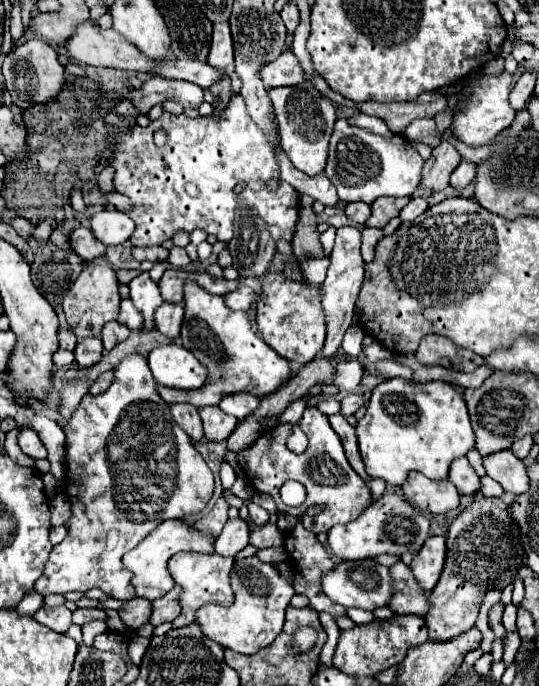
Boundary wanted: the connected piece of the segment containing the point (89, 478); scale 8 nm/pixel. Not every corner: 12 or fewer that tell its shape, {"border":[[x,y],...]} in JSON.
{"border":[[128,354],[64,426],[68,536],[34,590],[130,600],[124,552],[212,472]]}

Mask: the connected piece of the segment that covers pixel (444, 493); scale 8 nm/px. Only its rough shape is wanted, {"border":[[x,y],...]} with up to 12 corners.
{"border":[[412,472],[402,486],[418,510],[442,514],[458,506],[450,480]]}

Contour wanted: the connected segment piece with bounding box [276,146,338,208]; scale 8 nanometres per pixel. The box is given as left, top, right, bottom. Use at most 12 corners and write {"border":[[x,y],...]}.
{"border":[[280,146],[280,178],[298,194],[330,208],[338,204],[336,188],[324,174],[302,174]]}

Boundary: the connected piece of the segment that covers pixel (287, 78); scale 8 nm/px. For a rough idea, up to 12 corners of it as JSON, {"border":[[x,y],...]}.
{"border":[[286,50],[260,70],[264,86],[298,86],[309,76]]}

